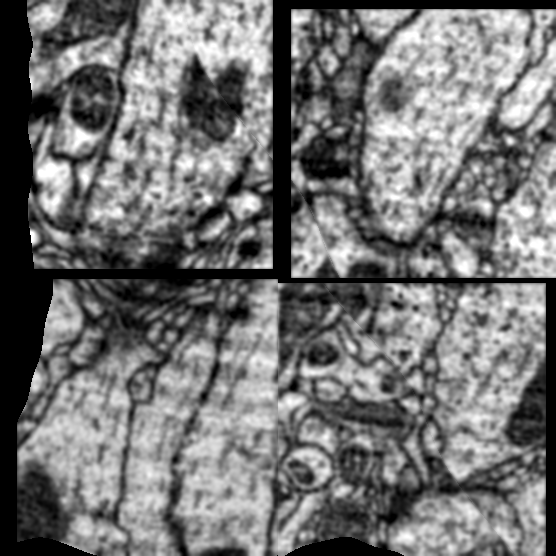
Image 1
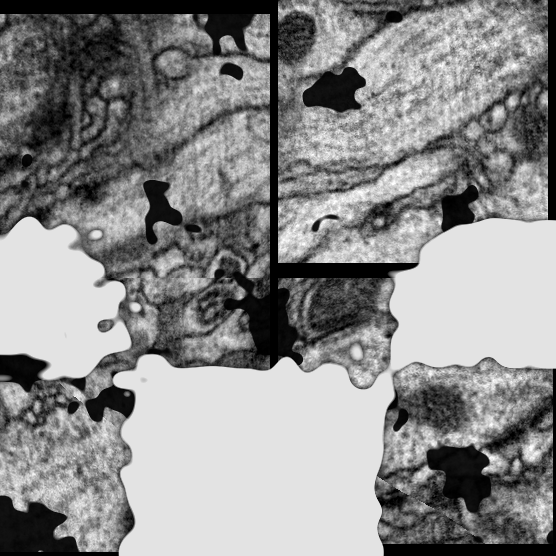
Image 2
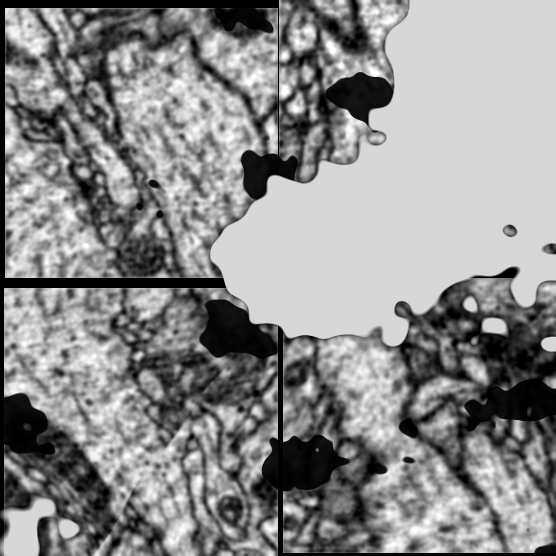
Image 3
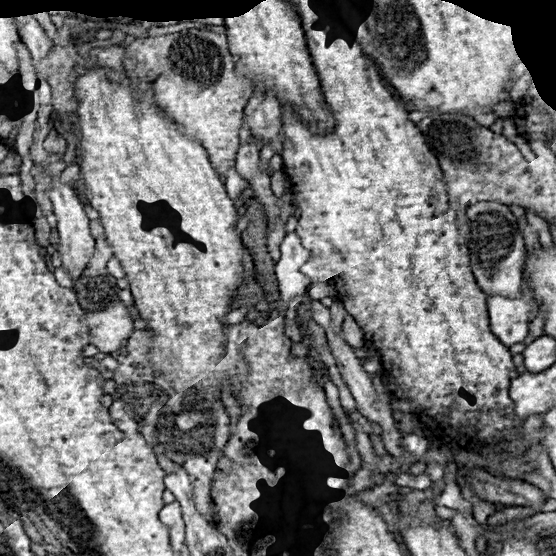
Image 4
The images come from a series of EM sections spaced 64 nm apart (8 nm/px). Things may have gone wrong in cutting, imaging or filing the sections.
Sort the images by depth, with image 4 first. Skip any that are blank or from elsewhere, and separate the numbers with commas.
4, 3, 2, 1

